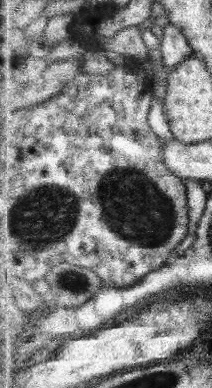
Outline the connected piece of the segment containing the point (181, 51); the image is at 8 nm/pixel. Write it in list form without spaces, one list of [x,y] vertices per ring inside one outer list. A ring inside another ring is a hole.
[[[168,23],[165,27],[165,35],[162,37],[161,53],[163,55],[164,66],[168,72],[175,65],[182,63],[194,53],[191,41],[184,32],[172,23]]]

